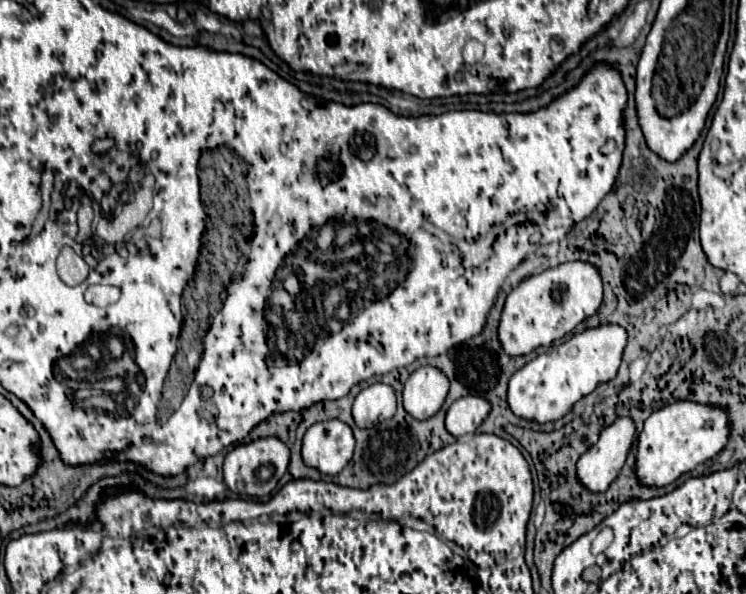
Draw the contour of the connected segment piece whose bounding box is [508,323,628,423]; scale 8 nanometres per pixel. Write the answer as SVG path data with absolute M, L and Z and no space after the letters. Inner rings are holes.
M604 323L572 335L562 345L556 345L556 347L552 345L546 353L540 353L536 359L528 361L522 369L518 369L512 375L508 383L510 409L520 417L532 419L538 423L560 419L572 409L572 405L580 397L594 391L598 383L604 383L616 377L622 351L626 347L626 339L628 339L626 329L622 329L620 325ZM602 343L604 343L604 353L602 353ZM594 361L608 363L608 369L598 369L598 381L594 381Z

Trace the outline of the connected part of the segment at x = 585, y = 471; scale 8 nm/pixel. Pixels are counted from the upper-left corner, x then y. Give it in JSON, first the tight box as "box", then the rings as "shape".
{"box":[578,417,636,491],"shape":[[[616,417],[600,439],[578,459],[578,477],[590,491],[606,491],[634,447],[636,427],[630,417]]]}

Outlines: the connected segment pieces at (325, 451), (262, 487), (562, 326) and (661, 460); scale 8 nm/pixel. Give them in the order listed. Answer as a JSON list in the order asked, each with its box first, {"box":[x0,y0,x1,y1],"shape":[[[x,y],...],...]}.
[{"box":[302,421,354,475],"shape":[[[338,421],[314,423],[302,441],[304,463],[316,467],[320,473],[338,475],[354,453],[354,433],[352,429]]]},{"box":[224,437,290,497],"shape":[[[262,437],[254,439],[246,445],[234,447],[224,459],[224,481],[234,493],[252,495],[252,497],[266,497],[278,485],[282,475],[286,473],[290,463],[290,447],[280,441],[278,437]]]},{"box":[498,261,602,355],"shape":[[[570,261],[540,275],[524,279],[506,299],[498,337],[508,355],[528,355],[540,345],[562,339],[586,317],[594,315],[602,303],[602,277],[598,267],[588,261]]]},{"box":[636,401,730,485],"shape":[[[676,401],[652,413],[644,421],[638,437],[636,477],[644,485],[668,485],[682,473],[696,469],[726,447],[730,437],[730,415],[718,405],[702,405],[694,401]]]}]

